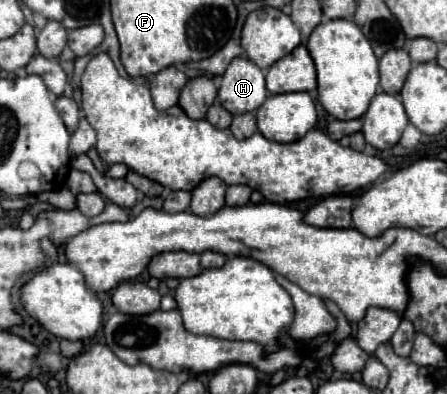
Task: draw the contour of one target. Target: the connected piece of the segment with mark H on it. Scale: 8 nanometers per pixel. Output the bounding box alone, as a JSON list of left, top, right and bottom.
[219,57,267,115]

